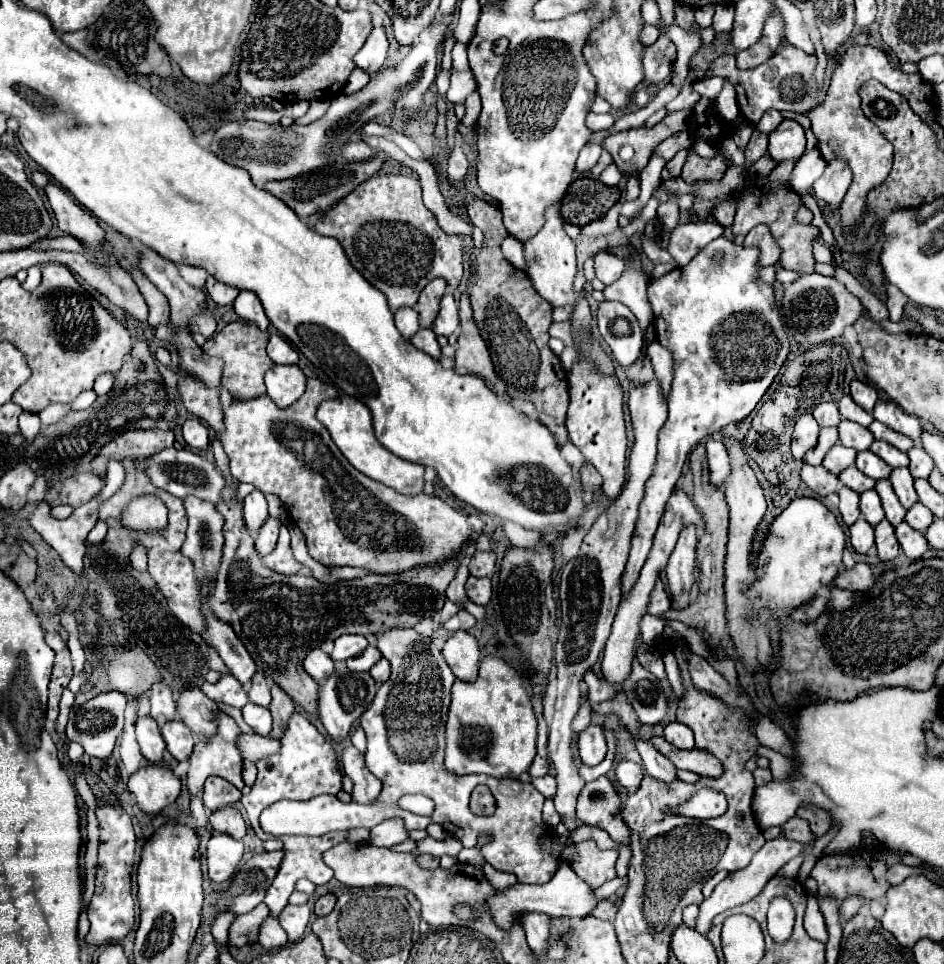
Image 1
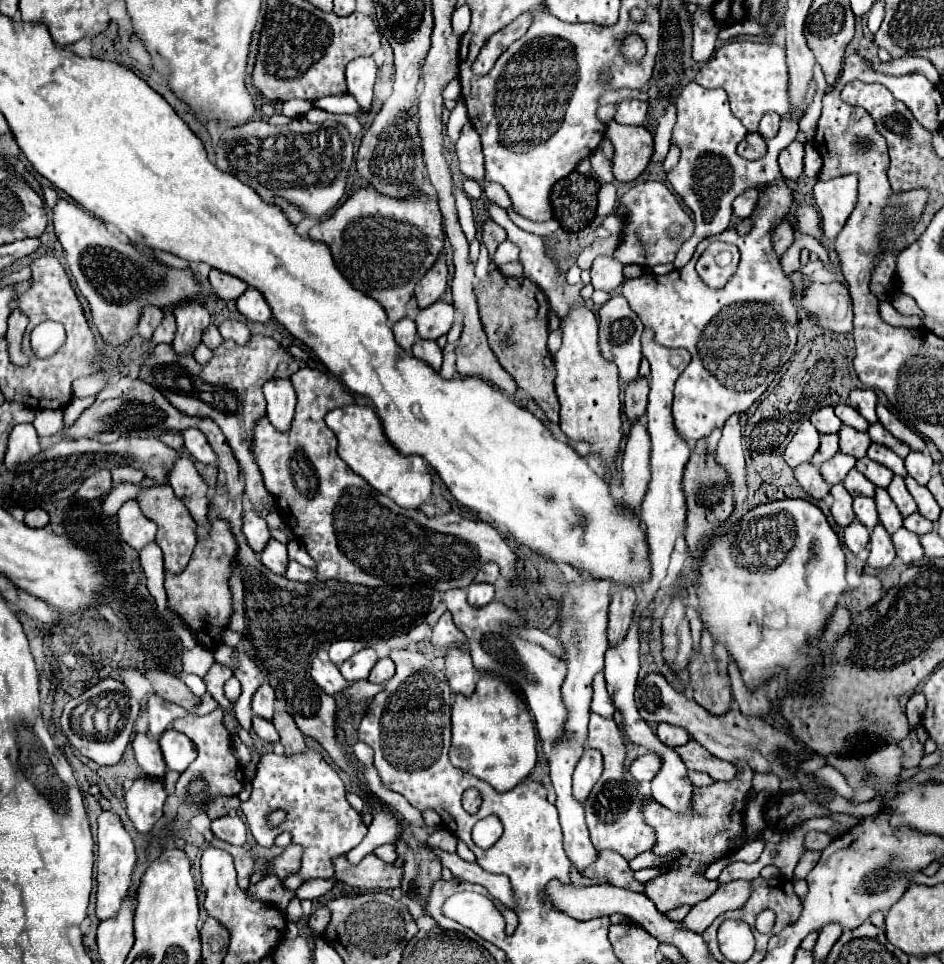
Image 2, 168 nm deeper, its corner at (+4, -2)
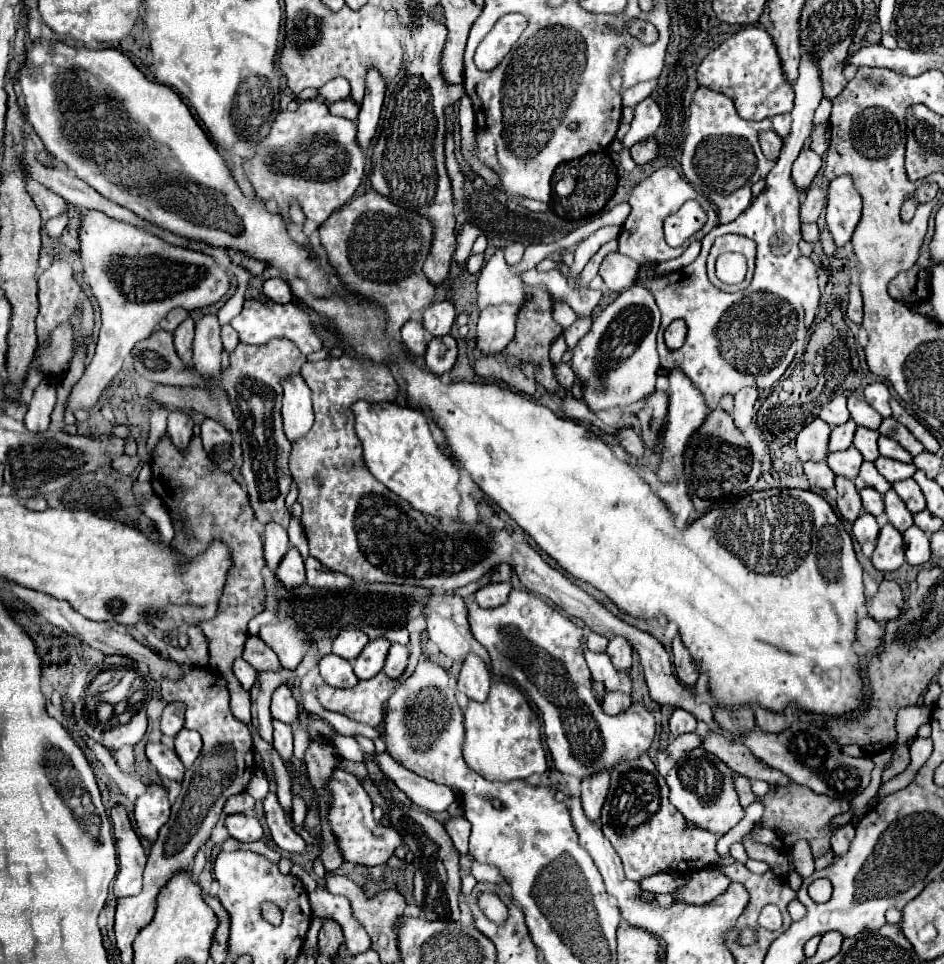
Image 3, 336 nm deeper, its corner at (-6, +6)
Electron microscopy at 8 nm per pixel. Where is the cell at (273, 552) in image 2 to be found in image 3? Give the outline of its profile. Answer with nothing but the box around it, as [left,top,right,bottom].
[275,548,305,590]

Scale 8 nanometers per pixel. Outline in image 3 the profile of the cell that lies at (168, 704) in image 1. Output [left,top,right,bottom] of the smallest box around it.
[161,702,185,736]

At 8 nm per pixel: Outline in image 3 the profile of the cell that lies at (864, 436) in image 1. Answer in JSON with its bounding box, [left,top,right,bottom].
[853,426,879,462]

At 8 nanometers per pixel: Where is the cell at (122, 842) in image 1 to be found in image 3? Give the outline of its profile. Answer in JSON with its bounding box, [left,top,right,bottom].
[111,806,145,896]

